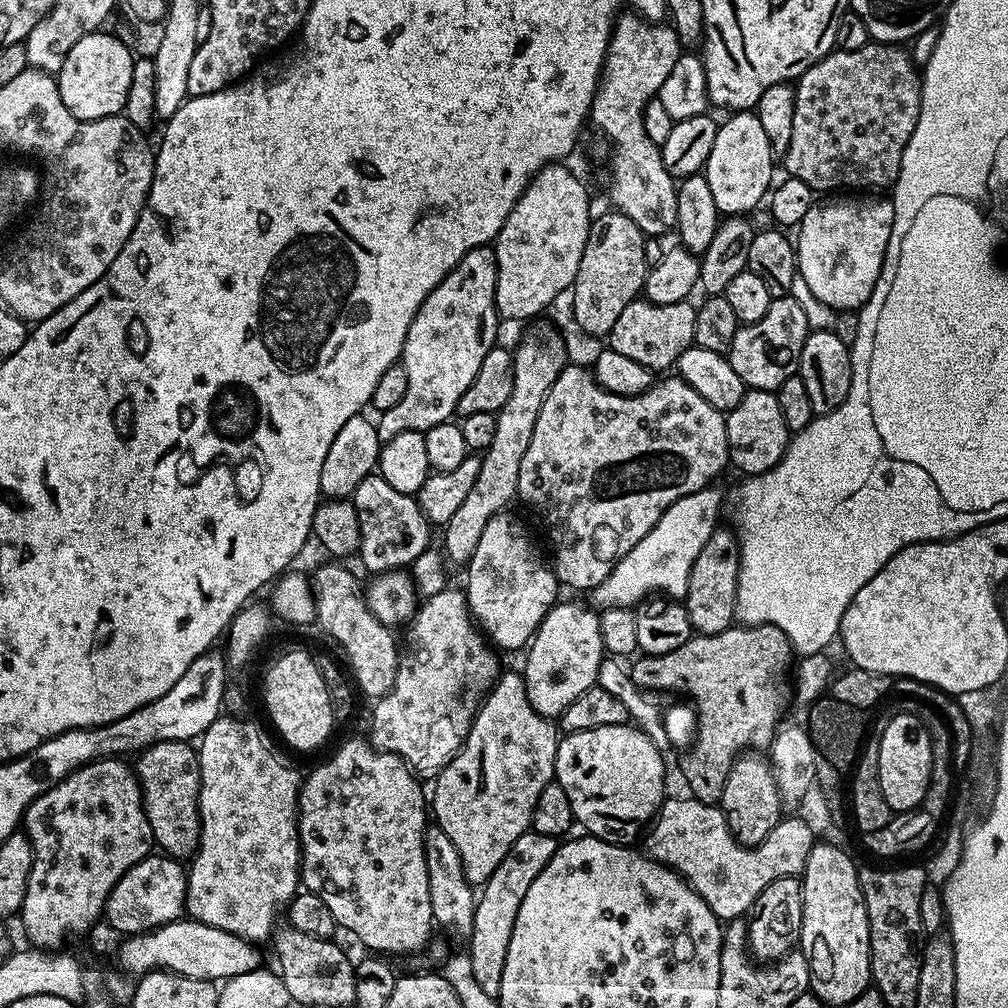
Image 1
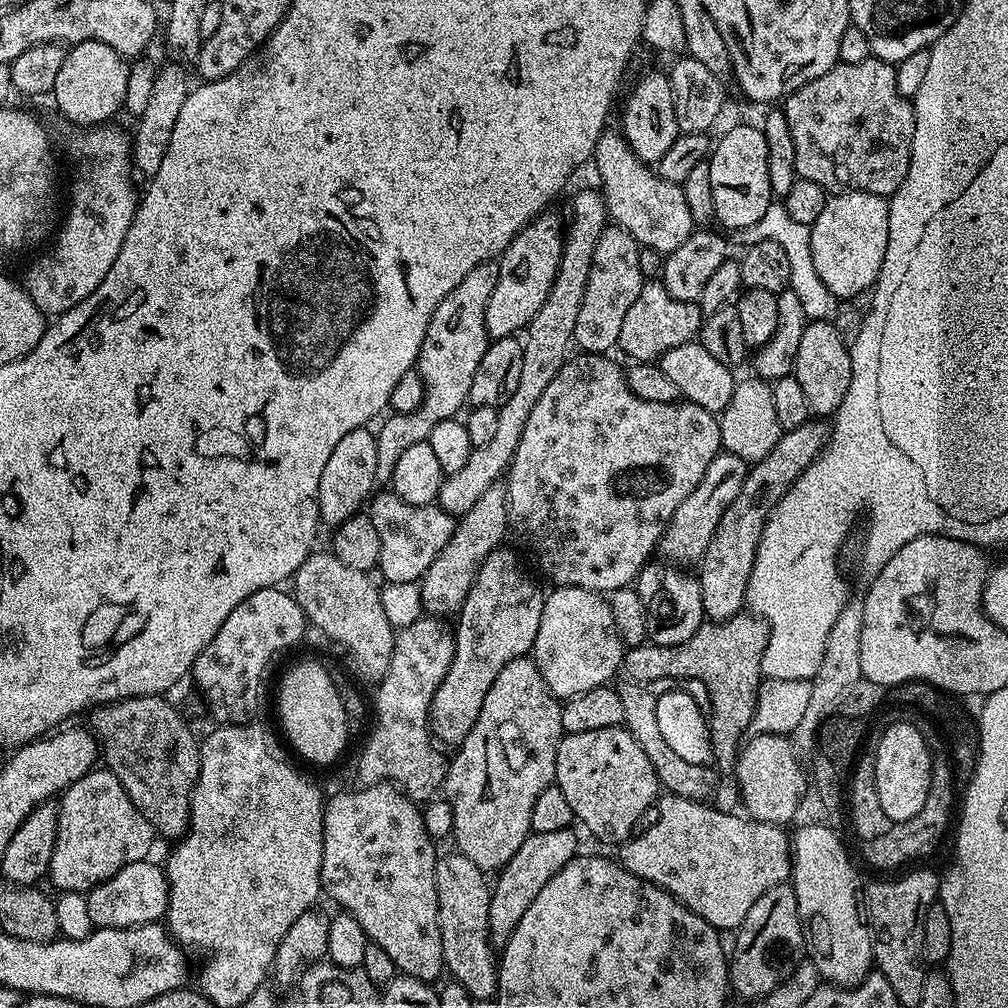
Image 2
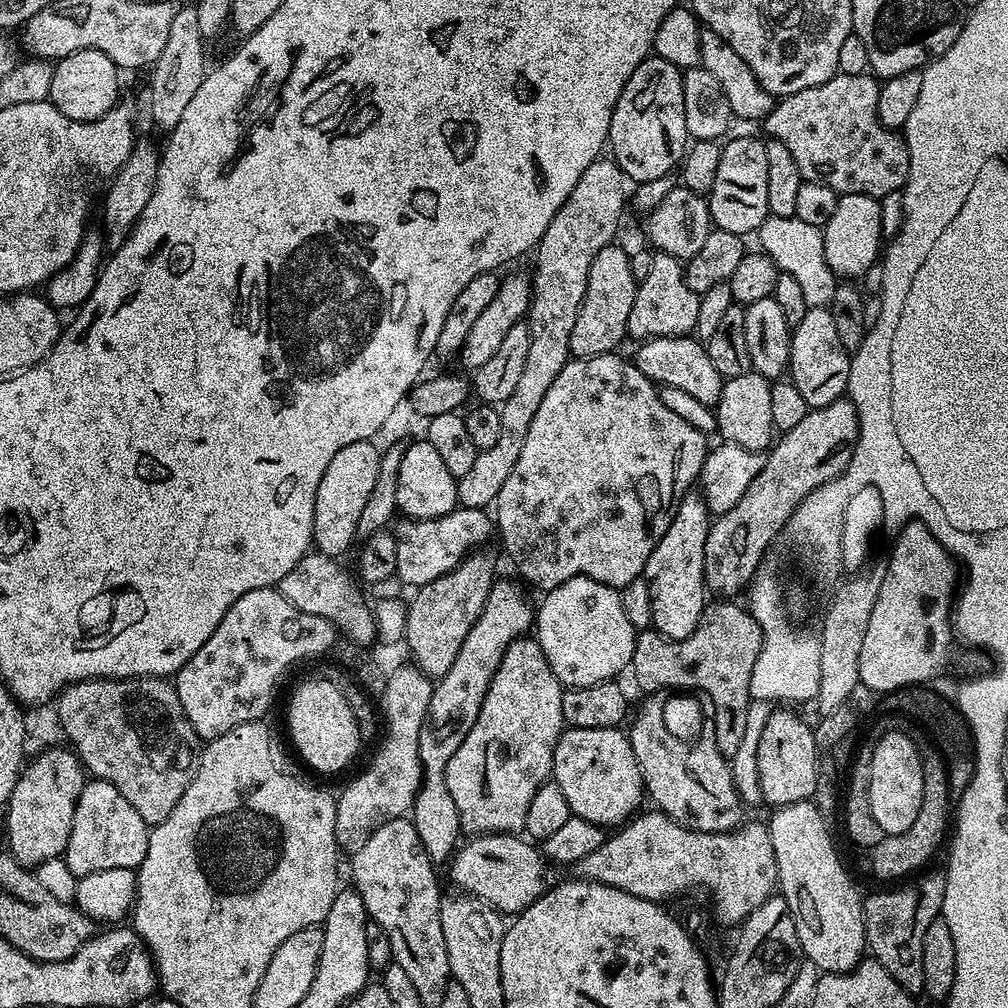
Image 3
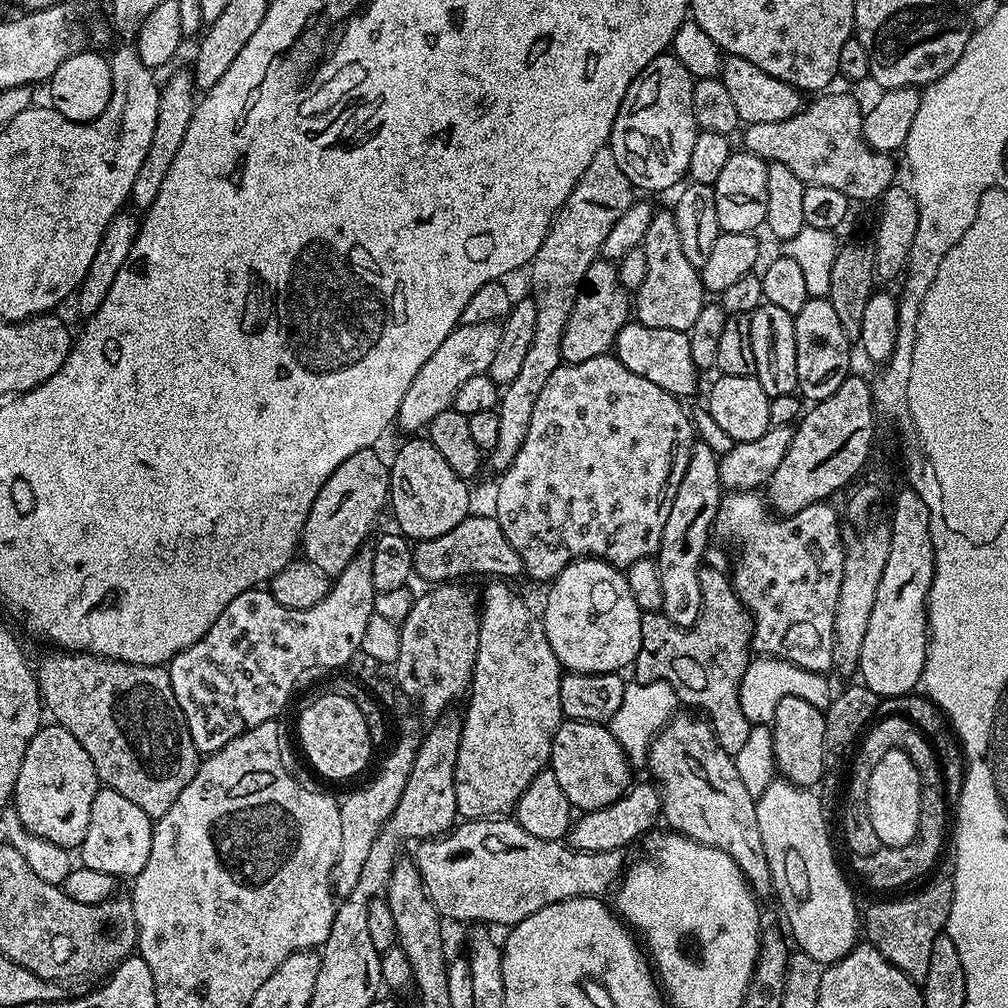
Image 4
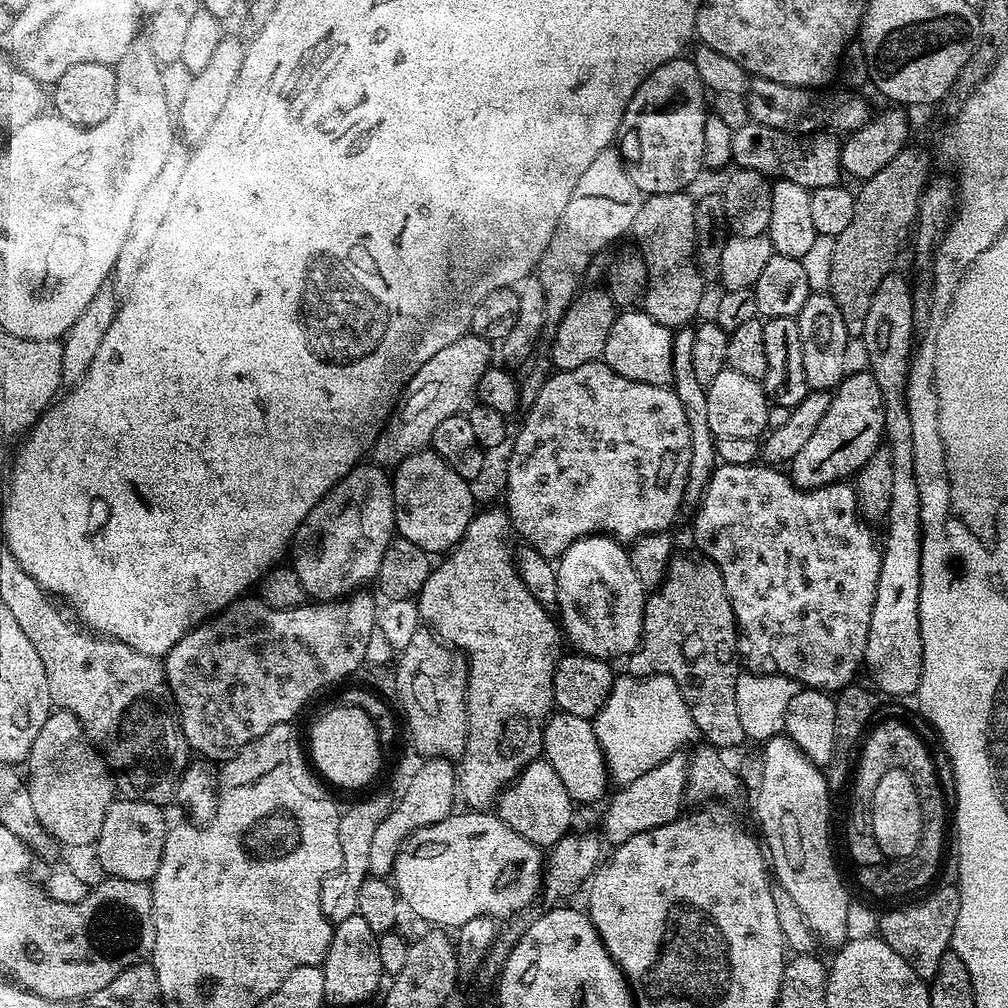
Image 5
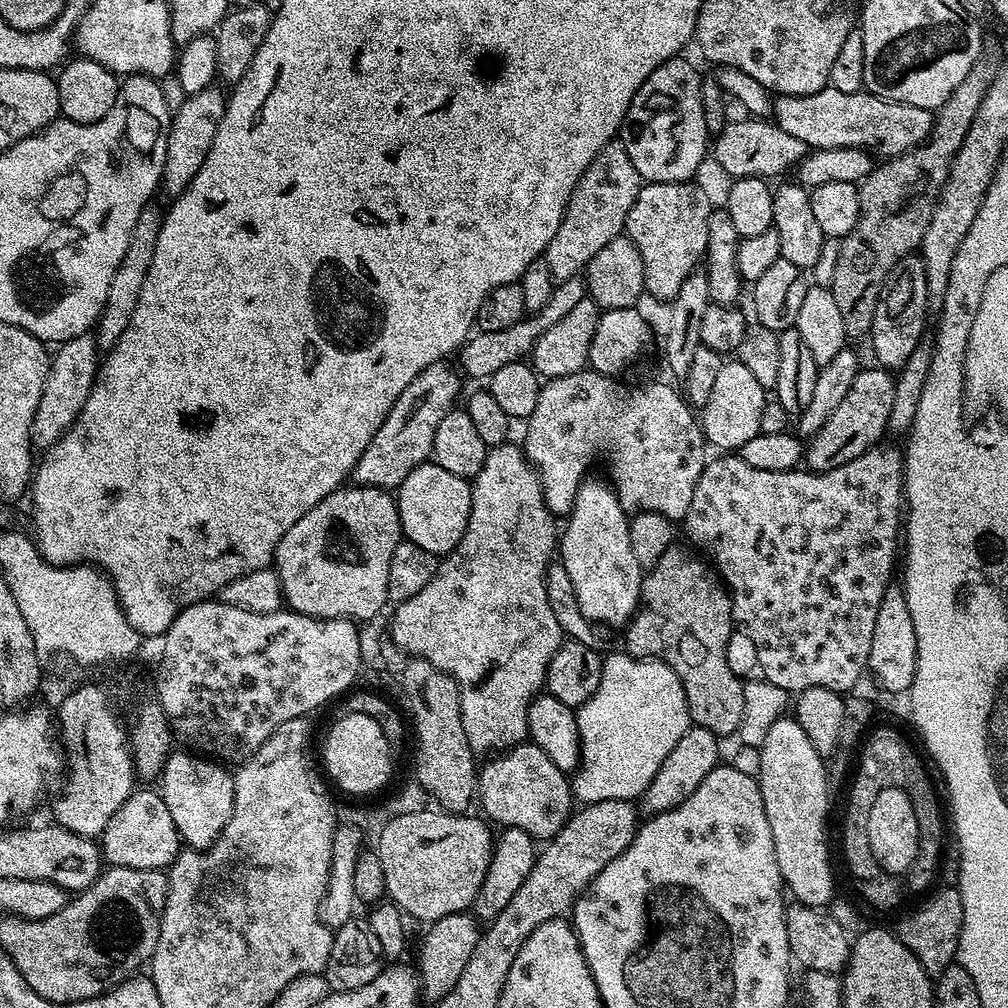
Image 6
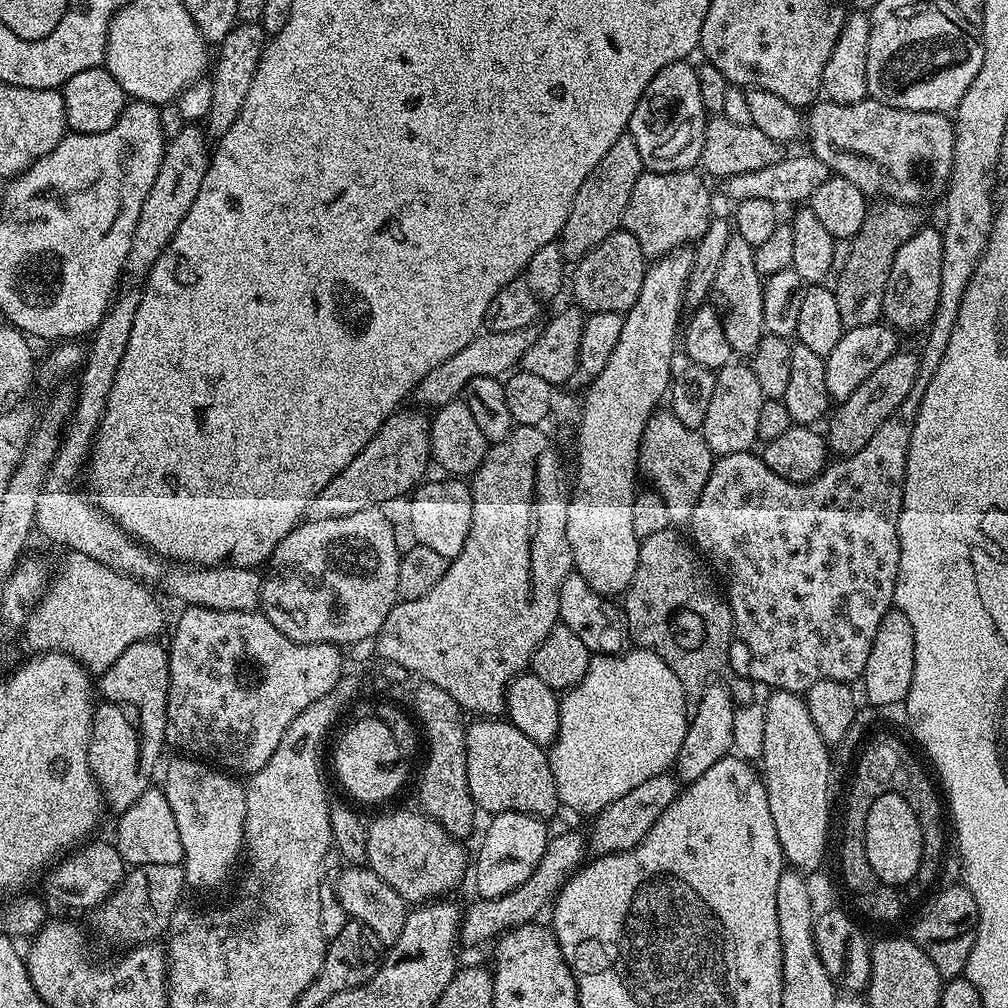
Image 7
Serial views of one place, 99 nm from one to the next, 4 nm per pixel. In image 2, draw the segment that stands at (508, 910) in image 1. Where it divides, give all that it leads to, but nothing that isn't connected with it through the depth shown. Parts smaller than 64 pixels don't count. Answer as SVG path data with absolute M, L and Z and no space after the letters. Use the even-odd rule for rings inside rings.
M572 828L553 830L547 834L531 832L526 838L526 842L522 842L522 846L518 846L518 850L514 850L514 858L510 858L510 862L506 862L503 868L499 869L498 875L495 877L497 880L494 880L491 885L488 934L492 937L493 945L507 944L510 934L514 934L518 922L522 922L522 914L526 914L526 910L530 910L530 902L534 902L534 898L538 898L538 890L542 890L542 886L546 886L546 882L550 882L550 878L554 878L554 874L558 874L558 870L562 870L562 866L566 866L577 856L578 848L576 848L574 833Z

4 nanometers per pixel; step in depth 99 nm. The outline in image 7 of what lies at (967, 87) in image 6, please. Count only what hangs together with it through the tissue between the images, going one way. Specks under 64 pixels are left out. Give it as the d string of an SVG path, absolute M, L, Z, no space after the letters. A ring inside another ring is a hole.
M884 200L868 213L862 230L851 239L850 258L835 277L834 291L838 298L838 315L845 329L875 324L884 311L886 282L890 278L890 266L894 266L894 254L925 223L921 209L914 204L899 204L896 200Z

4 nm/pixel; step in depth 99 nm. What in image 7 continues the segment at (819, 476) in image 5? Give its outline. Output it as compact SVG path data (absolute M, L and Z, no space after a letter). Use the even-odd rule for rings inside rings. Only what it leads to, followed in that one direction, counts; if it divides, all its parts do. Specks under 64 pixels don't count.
M898 350L893 356L886 358L886 362L882 362L882 366L878 366L878 370L874 370L874 374L870 374L870 378L866 378L866 382L862 382L862 386L858 386L854 394L850 394L850 398L839 401L827 417L826 443L837 457L858 454L858 450L862 450L862 446L866 446L866 442L874 438L874 430L878 430L878 426L882 426L882 422L890 418L890 414L898 410L898 406L902 406L906 394L910 394L910 386L914 386L921 375L922 360L917 353L915 356L912 352L904 351Z

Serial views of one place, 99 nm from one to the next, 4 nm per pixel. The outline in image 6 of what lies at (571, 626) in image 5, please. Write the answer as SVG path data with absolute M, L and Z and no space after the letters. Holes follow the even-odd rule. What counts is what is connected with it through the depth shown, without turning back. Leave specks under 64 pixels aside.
M585 479L580 485L572 511L567 517L568 525L563 525L562 535L558 540L558 560L566 566L570 582L574 585L574 598L578 598L578 608L586 618L601 626L627 625L640 607L640 581L642 569L634 550L630 547L629 513L624 511L615 491L600 480Z

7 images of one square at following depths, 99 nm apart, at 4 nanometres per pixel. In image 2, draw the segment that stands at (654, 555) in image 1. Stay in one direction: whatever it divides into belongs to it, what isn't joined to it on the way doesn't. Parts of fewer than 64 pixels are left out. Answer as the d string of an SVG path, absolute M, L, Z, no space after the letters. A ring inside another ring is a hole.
M721 451L710 466L706 466L706 474L702 474L702 482L694 486L694 490L674 510L668 520L668 528L660 539L659 551L665 552L667 559L677 566L699 565L706 554L706 546L710 546L710 538L714 538L714 530L718 530L718 522L722 522L722 514L726 514L726 506L738 498L738 490L742 490L742 482L748 477L749 464L734 454Z

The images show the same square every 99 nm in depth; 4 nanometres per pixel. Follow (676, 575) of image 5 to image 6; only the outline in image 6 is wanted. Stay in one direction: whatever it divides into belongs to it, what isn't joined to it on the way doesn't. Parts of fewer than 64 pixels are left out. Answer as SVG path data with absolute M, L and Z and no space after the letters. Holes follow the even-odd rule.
M680 547L668 548L666 554L658 558L655 566L643 573L640 581L640 607L626 625L628 637L624 644L628 648L625 649L627 655L635 656L637 660L661 660L674 670L674 674L678 674L686 694L688 718L695 727L710 730L717 738L735 737L740 731L746 698L745 681L736 677L728 661L728 643L734 633L732 598L719 575L695 551L687 552Z

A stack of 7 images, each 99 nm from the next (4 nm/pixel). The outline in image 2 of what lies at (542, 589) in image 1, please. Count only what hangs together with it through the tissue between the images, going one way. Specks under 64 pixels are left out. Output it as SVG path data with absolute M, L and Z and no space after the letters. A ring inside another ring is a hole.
M496 549L484 559L474 578L474 586L470 586L470 594L466 594L466 602L455 617L456 653L428 711L431 735L441 745L461 744L466 734L470 734L474 722L478 722L482 702L490 686L494 686L494 678L502 674L502 666L514 662L519 656L528 656L534 638L538 638L545 593L540 592L539 586L524 573L517 556L506 549Z

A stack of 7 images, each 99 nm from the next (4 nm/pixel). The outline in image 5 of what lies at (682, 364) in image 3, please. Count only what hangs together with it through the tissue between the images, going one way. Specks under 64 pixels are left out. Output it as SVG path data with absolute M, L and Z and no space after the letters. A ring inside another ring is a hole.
M624 310L619 313L614 322L614 326L610 326L610 334L606 338L606 350L604 351L602 360L610 366L610 370L614 370L622 378L630 378L638 382L646 382L650 386L669 387L672 382L672 337L673 329L662 326L658 322L654 322L654 318L650 318L650 314L643 310Z

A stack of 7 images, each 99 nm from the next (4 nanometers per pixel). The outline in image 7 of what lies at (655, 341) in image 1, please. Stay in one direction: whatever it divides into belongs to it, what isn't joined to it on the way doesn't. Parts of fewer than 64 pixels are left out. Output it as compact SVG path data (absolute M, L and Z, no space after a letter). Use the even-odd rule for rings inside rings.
M696 170L641 172L638 182L634 182L630 202L626 202L622 228L637 238L642 254L649 261L655 262L669 252L683 249L706 234L706 226L710 226L714 218L712 196L708 193L707 182L709 183Z

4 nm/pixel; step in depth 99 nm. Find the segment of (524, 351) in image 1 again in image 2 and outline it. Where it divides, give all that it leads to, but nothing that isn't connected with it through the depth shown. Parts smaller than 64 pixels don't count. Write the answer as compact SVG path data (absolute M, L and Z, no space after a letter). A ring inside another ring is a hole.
M498 482L490 486L490 490L486 490L486 494L478 498L478 502L474 502L473 508L459 517L454 534L450 534L450 542L446 542L438 558L430 562L419 583L423 611L437 618L448 618L448 615L451 617L459 613L460 607L466 602L466 594L470 594L470 586L474 586L474 578L484 559L505 543L504 535L509 535L509 532L508 489Z

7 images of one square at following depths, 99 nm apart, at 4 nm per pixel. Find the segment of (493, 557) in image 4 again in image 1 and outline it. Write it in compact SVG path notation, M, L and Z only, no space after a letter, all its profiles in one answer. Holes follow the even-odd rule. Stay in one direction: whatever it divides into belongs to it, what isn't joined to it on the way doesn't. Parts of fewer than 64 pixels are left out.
M379 474L362 478L362 482L358 482L358 490L352 492L350 499L354 510L358 510L360 523L358 560L369 568L369 573L379 574L407 569L430 547L431 540L428 539L431 538L433 529L428 523L426 514L420 509L420 503L416 501L415 496L407 496L402 494L402 490L394 490L394 486L386 482L386 478L382 478Z

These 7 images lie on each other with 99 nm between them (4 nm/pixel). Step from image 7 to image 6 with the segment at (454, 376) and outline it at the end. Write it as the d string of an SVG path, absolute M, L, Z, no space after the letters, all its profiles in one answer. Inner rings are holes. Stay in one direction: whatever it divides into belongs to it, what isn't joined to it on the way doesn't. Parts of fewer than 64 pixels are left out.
M583 275L574 276L570 279L559 281L552 289L550 300L546 302L542 310L527 315L523 320L519 320L514 326L507 330L488 331L475 333L466 340L459 351L461 369L465 375L470 374L474 378L486 380L492 376L495 370L503 366L508 366L510 362L525 359L532 351L536 340L546 330L560 322L569 312L578 306L579 302L587 299L587 285Z

